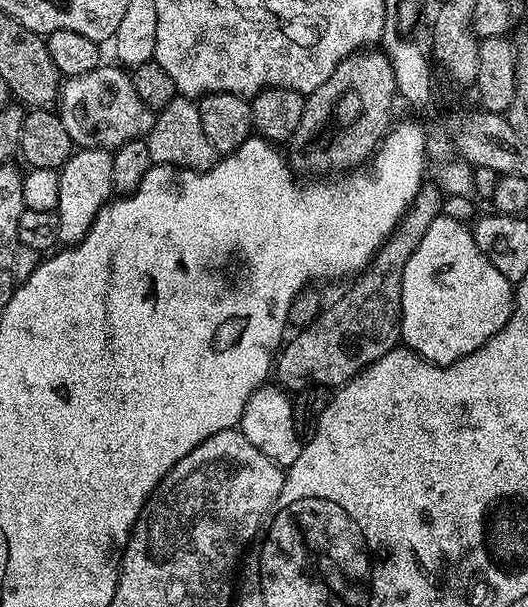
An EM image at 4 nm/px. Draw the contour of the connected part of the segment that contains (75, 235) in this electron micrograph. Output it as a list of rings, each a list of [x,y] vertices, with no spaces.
[[[84,147],[75,150],[58,171],[60,197],[56,214],[60,221],[59,244],[76,245],[92,229],[100,209],[115,194],[112,185],[112,154],[105,147]]]

